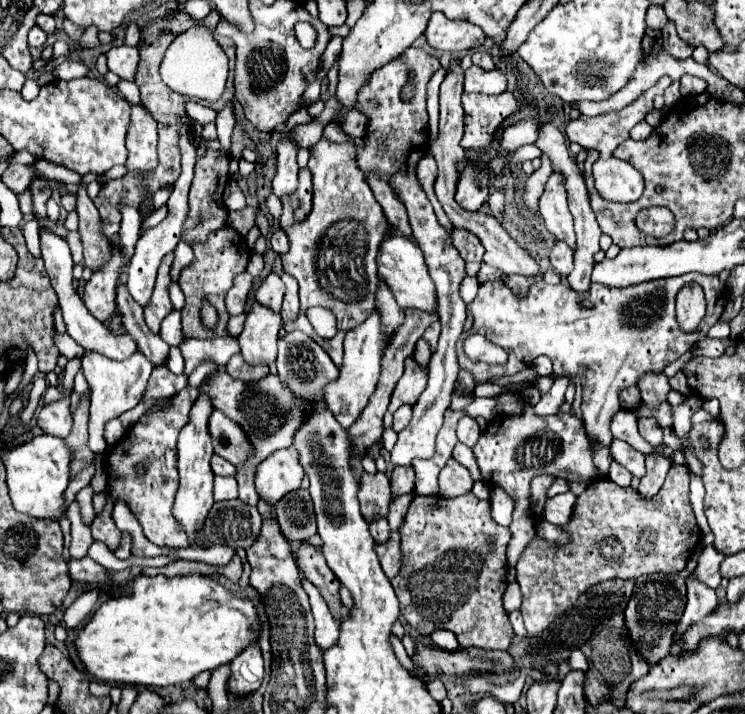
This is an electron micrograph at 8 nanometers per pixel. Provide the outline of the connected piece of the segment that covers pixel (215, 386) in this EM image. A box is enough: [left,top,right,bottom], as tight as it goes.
[202,368,310,506]

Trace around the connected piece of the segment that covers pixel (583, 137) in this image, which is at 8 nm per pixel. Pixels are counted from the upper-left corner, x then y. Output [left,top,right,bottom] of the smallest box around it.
[566,78,670,156]

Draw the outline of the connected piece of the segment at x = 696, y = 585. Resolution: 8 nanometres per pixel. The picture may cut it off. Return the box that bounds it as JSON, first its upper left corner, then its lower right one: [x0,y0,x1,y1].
[676,572,718,634]

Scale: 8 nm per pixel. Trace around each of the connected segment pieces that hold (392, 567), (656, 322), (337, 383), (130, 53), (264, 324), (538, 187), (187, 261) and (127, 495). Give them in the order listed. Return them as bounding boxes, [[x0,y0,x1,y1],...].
[[376,532,402,580],[458,274,728,496],[322,312,384,428],[108,46,138,80],[238,302,280,364],[522,156,552,212],[170,239,194,282],[90,388,200,550]]

